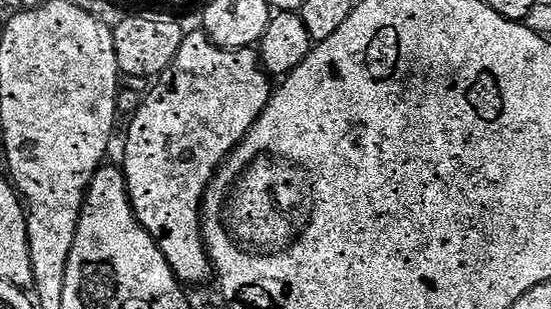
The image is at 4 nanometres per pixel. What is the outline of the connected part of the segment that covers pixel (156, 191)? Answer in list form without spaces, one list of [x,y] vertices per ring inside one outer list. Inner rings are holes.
[[[196,29],[196,31],[189,30],[185,34],[182,41],[182,49],[178,49],[178,57],[174,57],[172,64],[159,75],[156,85],[157,87],[141,101],[140,108],[137,109],[136,116],[133,117],[132,124],[128,127],[128,136],[124,139],[124,163],[122,162],[122,170],[124,180],[128,186],[128,200],[132,202],[132,208],[136,214],[137,221],[143,225],[146,233],[150,233],[150,237],[156,242],[158,249],[162,249],[162,257],[166,257],[170,269],[176,274],[181,284],[204,283],[207,279],[211,280],[214,275],[212,259],[208,255],[208,246],[204,244],[204,231],[200,227],[204,194],[208,191],[212,176],[215,175],[218,168],[228,158],[228,154],[240,145],[246,137],[246,133],[250,133],[250,129],[255,125],[256,119],[266,109],[266,105],[274,94],[274,83],[268,72],[264,70],[264,66],[261,65],[259,54],[253,48],[241,47],[239,51],[231,51],[212,42],[204,34],[203,30]]]

